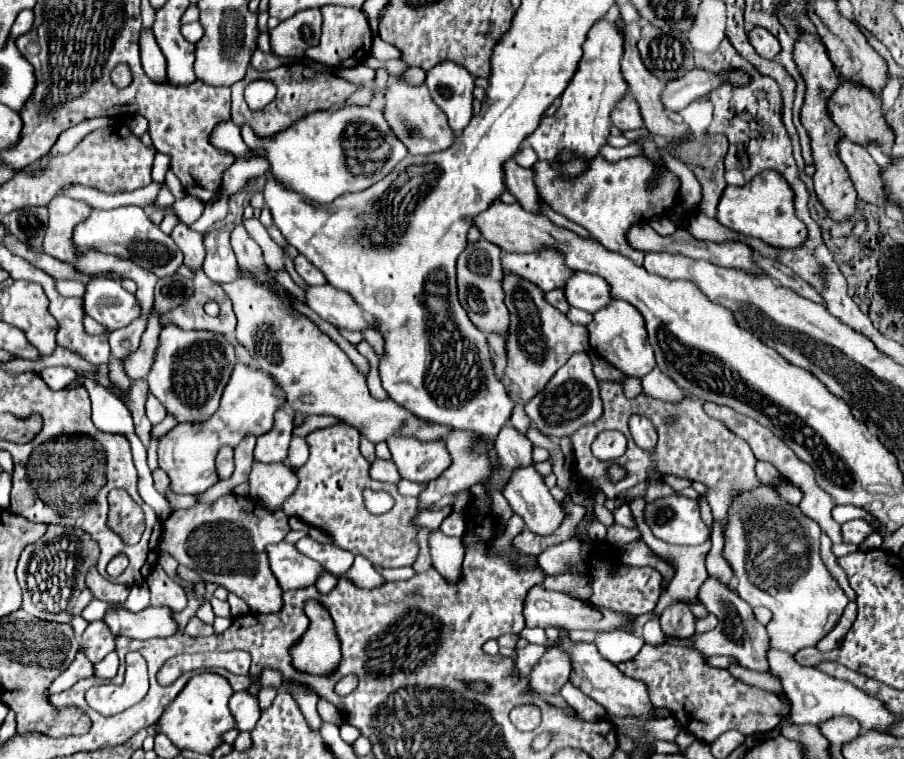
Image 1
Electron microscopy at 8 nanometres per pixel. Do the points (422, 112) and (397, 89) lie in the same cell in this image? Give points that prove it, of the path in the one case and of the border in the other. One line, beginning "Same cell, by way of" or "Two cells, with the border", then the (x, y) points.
Same cell, by way of (403, 108)

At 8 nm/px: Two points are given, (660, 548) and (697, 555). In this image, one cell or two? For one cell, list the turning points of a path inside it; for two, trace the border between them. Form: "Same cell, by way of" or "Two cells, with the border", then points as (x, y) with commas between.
Same cell, by way of (678, 552)

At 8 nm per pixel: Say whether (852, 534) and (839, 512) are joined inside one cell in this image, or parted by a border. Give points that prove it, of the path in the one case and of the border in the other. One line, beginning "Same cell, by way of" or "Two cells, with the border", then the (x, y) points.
Two cells, with the border (841, 524), (847, 523), (852, 519), (867, 519), (869, 522), (871, 522), (876, 531)

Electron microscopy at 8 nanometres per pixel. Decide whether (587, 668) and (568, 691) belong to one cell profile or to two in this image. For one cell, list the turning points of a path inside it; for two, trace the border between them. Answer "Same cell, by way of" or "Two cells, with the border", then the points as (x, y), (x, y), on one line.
Two cells, with the border (569, 680), (588, 697), (602, 705), (606, 710), (607, 716)

